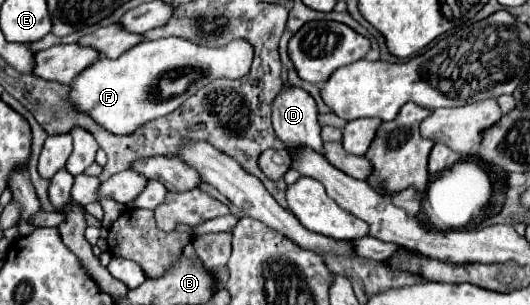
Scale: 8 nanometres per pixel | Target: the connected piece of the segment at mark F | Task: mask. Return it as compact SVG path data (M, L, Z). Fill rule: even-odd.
M165 37L165 39L157 39L157 41L143 41L143 43L135 45L133 49L125 51L117 59L99 59L91 67L87 67L87 71L83 71L79 75L79 79L71 85L69 101L79 111L85 111L93 119L97 119L97 123L103 125L107 131L125 135L125 133L135 131L139 125L143 125L151 119L157 119L157 117L163 117L163 115L175 111L187 97L191 97L195 91L199 91L203 85L207 85L215 79L241 79L243 75L249 73L251 63L253 63L253 45L247 43L247 39L233 39L223 47L197 45L183 37ZM177 79L181 79L181 89L179 89L181 93L171 89L171 85Z

